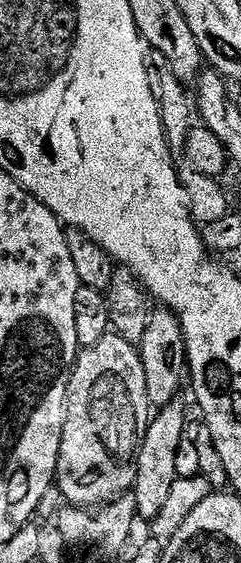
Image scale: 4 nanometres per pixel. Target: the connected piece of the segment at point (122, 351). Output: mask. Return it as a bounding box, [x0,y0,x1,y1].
[56,334,152,507]

